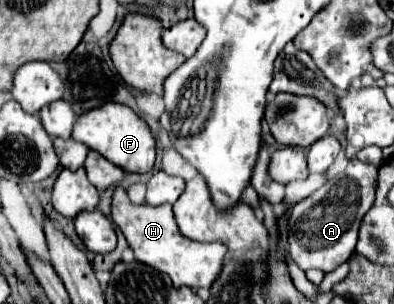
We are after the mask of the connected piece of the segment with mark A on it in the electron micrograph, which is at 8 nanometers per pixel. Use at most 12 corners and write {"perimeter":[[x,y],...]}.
{"perimeter":[[378,168],[344,174],[290,208],[288,254],[332,272],[354,254]]}

